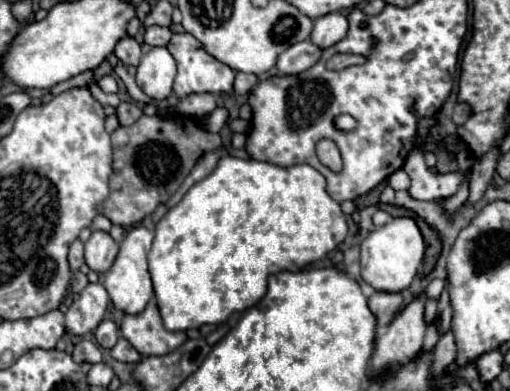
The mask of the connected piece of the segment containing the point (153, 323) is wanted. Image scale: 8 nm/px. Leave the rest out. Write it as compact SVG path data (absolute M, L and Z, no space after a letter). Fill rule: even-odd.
M151 301L145 311L137 315L125 315L121 333L143 357L167 355L187 341L185 331L167 331L163 327L155 301Z

